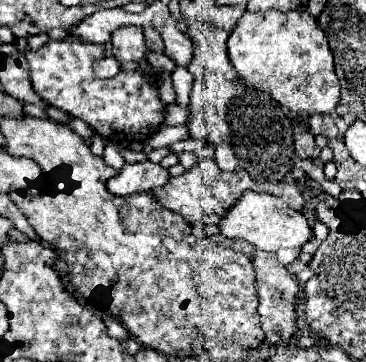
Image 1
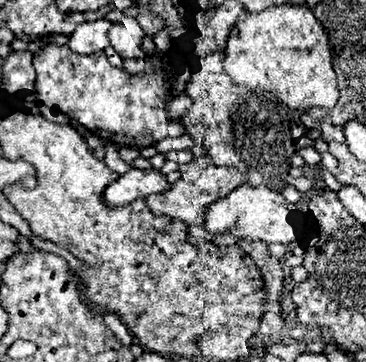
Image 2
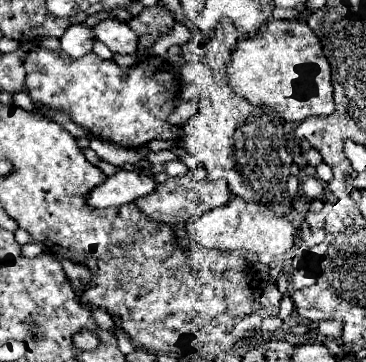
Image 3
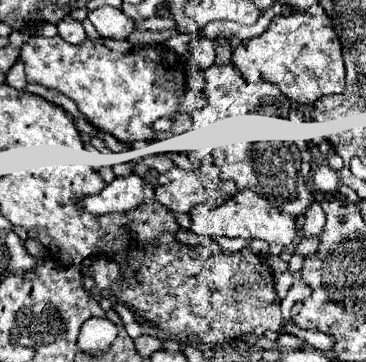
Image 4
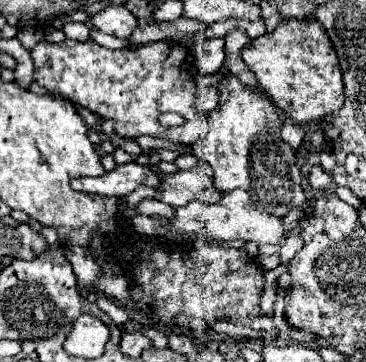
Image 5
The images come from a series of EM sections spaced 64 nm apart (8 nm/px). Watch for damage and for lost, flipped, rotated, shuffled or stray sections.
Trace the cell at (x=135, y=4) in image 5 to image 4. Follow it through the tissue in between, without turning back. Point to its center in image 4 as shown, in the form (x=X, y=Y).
(x=152, y=6)

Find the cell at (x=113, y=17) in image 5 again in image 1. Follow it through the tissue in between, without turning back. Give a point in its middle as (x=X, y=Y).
(x=129, y=46)

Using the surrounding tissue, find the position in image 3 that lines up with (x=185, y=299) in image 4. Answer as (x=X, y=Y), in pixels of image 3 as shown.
(x=173, y=306)

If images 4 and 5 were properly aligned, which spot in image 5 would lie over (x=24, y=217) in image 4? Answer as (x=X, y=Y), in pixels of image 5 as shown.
(x=29, y=206)

